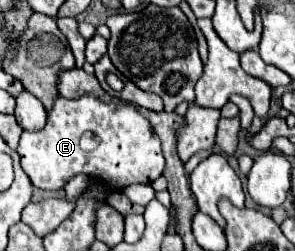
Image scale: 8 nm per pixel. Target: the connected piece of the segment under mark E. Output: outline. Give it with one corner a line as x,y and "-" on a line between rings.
84,94
76,100
56,96
48,118
42,130
22,132
20,144
16,150
22,158
22,170
28,174
30,182
42,190
62,190
66,182
76,174
86,174
98,178
102,184
112,188
126,188
130,184
150,184
154,182
164,168
160,138
152,130
150,122
128,102
102,102
96,94

